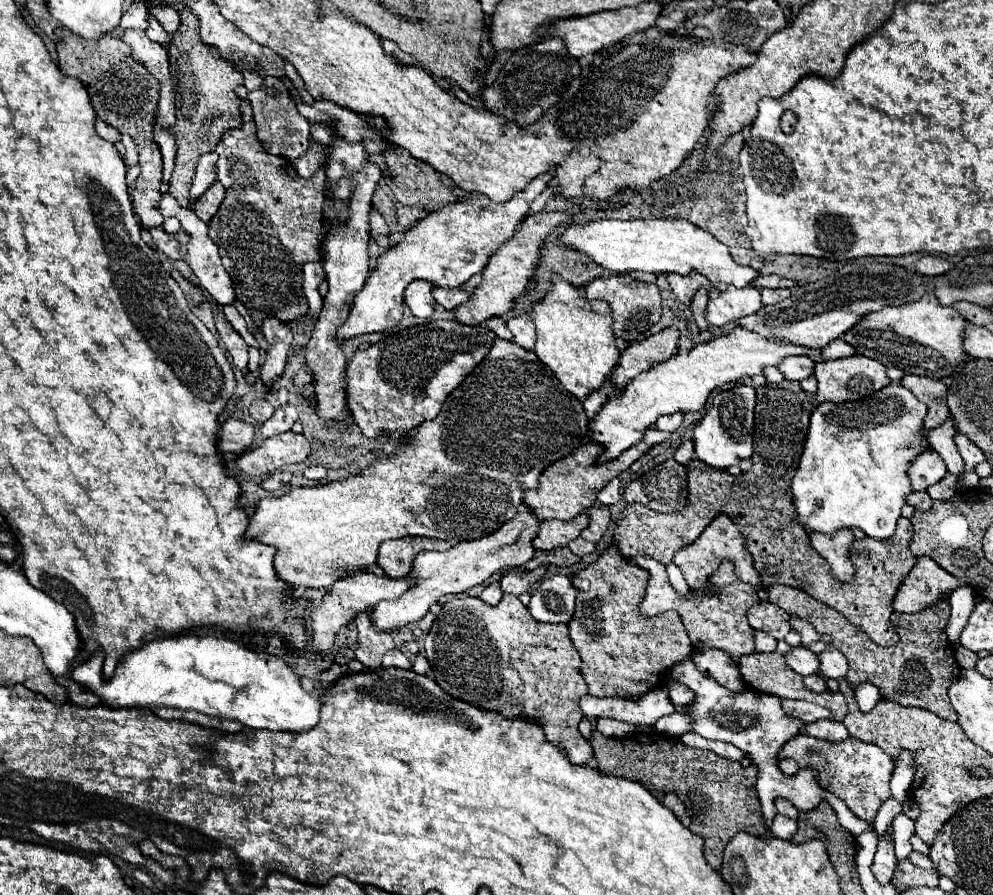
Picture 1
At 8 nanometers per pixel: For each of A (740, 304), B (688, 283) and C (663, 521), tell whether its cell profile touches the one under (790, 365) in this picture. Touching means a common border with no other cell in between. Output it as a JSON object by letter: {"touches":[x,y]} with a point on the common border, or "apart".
{"A":"apart","B":"apart","C":{"touches":[792,380]}}

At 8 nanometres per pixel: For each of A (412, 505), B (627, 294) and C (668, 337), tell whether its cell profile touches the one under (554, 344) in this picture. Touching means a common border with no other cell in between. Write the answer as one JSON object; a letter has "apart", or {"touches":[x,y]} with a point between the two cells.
{"A":{"touches":[556,377]},"B":{"touches":[609,306]},"C":{"touches":[615,365]}}

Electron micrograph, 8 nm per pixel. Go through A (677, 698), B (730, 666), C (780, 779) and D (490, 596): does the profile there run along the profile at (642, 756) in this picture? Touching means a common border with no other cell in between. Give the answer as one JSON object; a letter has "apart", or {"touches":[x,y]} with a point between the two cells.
{"A":"apart","B":"apart","C":{"touches":[758,796]},"D":"apart"}

